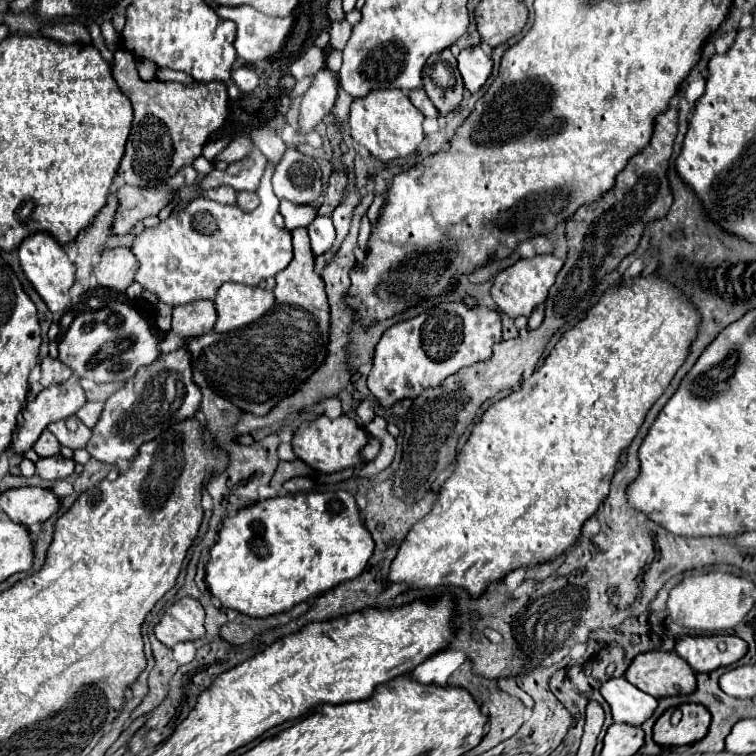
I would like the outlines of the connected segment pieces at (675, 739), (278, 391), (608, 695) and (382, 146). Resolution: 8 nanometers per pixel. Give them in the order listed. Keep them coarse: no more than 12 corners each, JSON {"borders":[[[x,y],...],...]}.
{"borders":[[[688,703],[682,719],[670,723],[672,709],[654,723],[660,747],[690,745],[706,737],[710,713]],[[306,229],[256,323],[188,343],[196,385],[252,415],[326,359]],[[624,677],[602,683],[614,723],[642,725],[658,707]],[[400,89],[354,99],[350,135],[380,161],[412,155],[424,115]]]}

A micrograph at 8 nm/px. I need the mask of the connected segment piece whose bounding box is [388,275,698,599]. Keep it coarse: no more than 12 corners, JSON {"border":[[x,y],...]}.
{"border":[[640,275],[490,405],[390,583],[472,599],[608,497],[698,311]]}

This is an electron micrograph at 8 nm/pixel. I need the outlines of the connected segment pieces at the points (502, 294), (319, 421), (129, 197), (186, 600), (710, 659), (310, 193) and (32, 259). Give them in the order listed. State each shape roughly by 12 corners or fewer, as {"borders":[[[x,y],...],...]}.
{"borders":[[[536,255],[494,277],[490,297],[510,319],[546,301],[564,261]],[[348,415],[304,421],[292,451],[320,473],[362,467],[364,427]],[[118,189],[114,235],[126,235],[144,217],[158,215],[176,191]],[[182,597],[154,635],[166,647],[204,637],[204,607]],[[734,635],[682,637],[676,653],[696,673],[742,659]],[[288,149],[272,175],[278,199],[322,193],[316,159]],[[50,235],[18,247],[20,267],[52,313],[70,303],[74,263]]]}

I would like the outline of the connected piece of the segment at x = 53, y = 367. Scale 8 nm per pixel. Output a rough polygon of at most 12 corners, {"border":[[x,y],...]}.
{"border":[[52,357],[42,359],[42,385],[58,385],[72,375]]}

